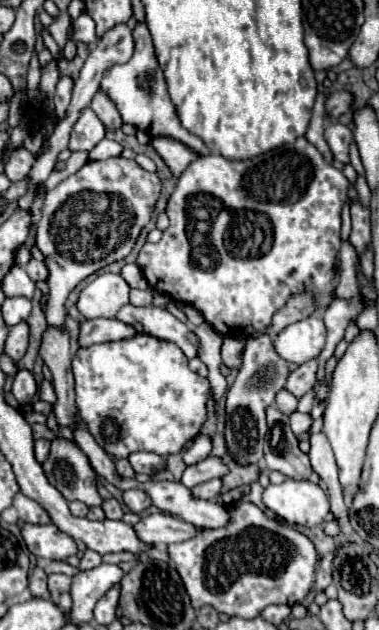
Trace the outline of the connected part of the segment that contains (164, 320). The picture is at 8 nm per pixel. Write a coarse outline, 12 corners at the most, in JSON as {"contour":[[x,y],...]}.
{"contour":[[123,305],[117,319],[143,323],[143,333],[173,341],[193,359],[199,337],[169,311]]}

